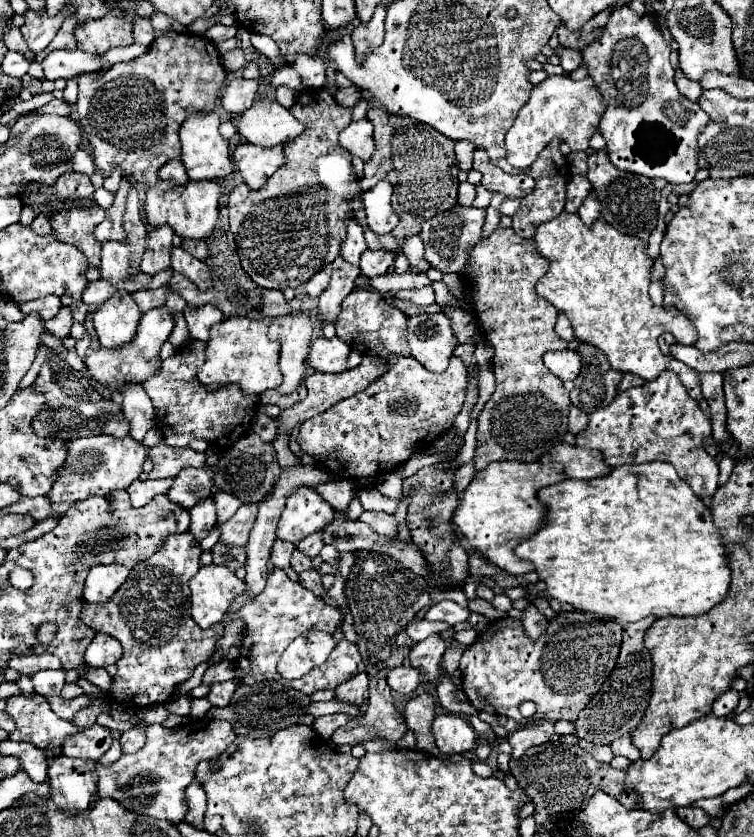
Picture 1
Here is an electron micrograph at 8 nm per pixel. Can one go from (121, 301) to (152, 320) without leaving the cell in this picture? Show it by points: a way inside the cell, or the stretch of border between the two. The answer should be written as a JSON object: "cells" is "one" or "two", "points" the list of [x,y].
{"cells":"two","points":[[101,348],[115,350],[123,348],[125,347],[125,345],[130,345],[131,341],[133,341],[135,335],[137,334],[137,329],[142,314]]}

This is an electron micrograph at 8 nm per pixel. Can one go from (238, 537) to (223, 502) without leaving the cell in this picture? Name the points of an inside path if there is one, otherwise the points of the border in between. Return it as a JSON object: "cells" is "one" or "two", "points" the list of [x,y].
{"cells":"two","points":[[217,524],[225,523],[225,521],[228,521],[237,512],[237,509],[239,509],[239,507],[242,504]]}

